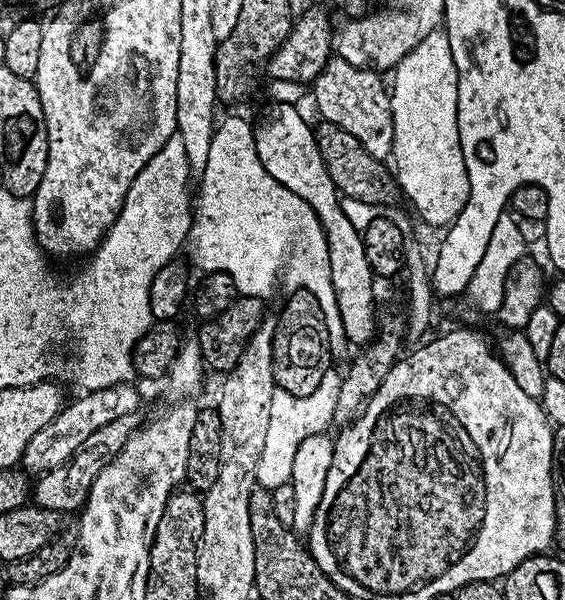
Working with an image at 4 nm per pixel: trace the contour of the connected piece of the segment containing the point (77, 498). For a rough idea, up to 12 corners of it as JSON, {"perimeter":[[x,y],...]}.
{"perimeter":[[139,414],[90,433],[66,466],[34,483],[35,506],[77,512]]}

